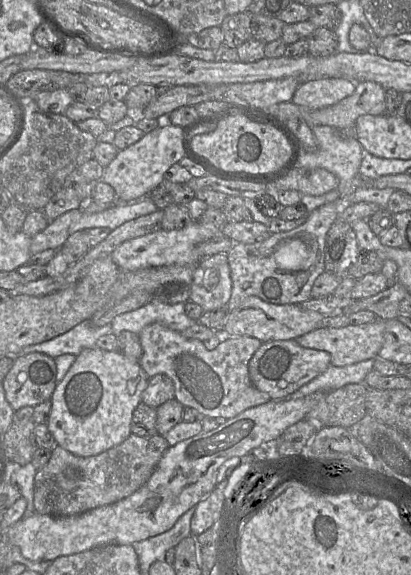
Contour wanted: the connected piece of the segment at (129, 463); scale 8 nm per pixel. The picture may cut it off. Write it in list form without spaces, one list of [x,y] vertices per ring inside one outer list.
[[[131,433],[119,445],[90,457],[74,455],[58,445],[47,464],[35,475],[35,511],[65,517],[124,499],[147,482],[168,447],[165,437],[159,433],[151,437]]]

